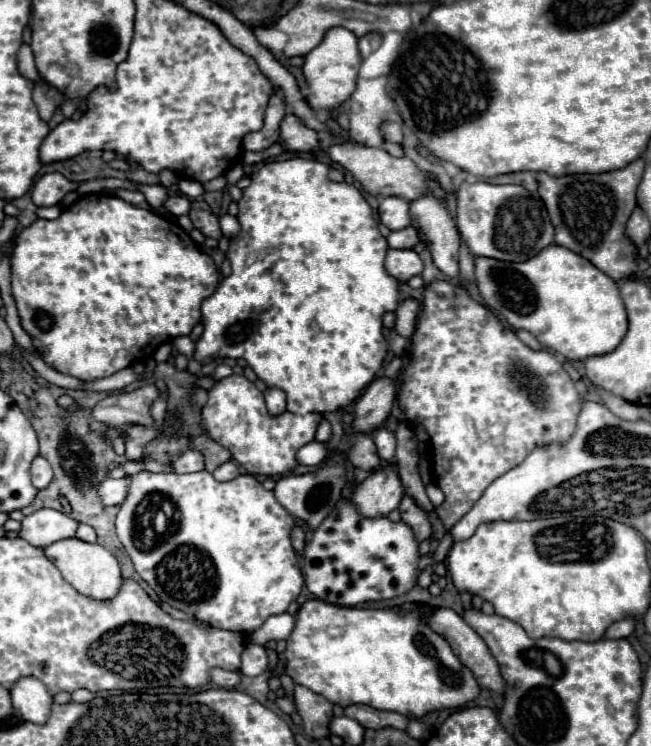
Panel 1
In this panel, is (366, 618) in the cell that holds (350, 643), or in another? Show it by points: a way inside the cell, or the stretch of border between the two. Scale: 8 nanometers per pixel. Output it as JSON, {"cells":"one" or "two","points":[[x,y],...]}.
{"cells":"one","points":[[359,631]]}

